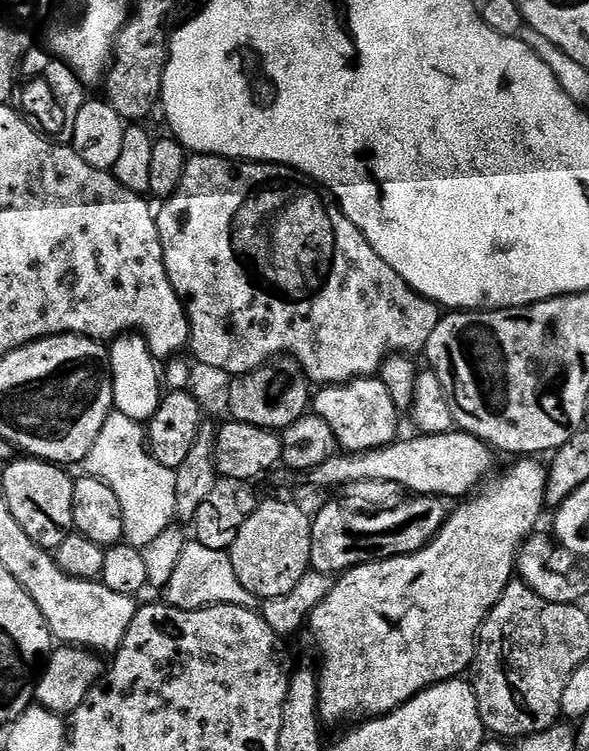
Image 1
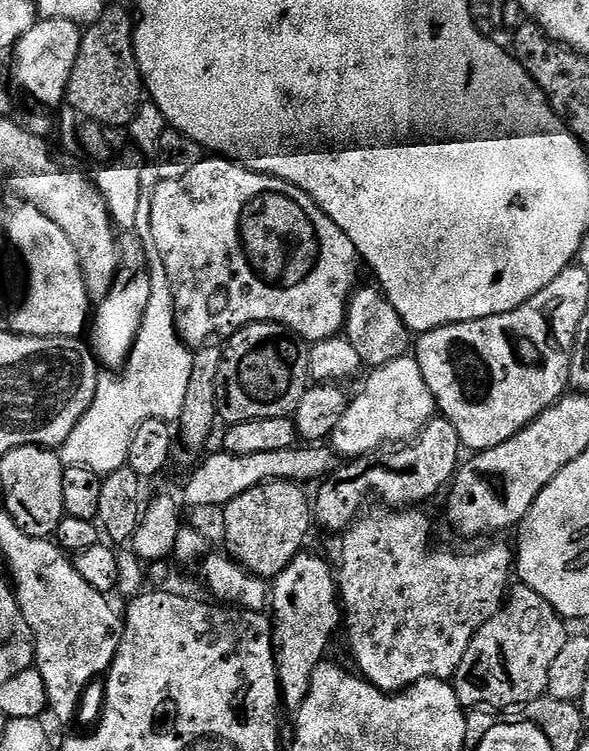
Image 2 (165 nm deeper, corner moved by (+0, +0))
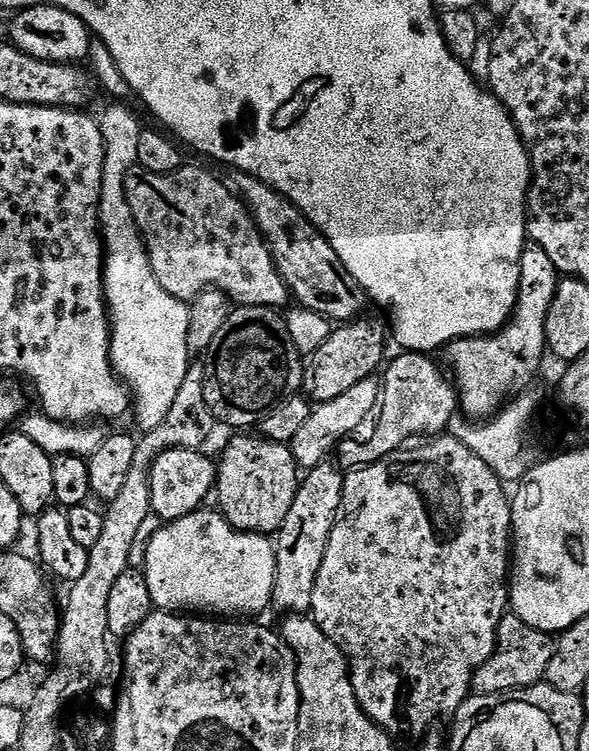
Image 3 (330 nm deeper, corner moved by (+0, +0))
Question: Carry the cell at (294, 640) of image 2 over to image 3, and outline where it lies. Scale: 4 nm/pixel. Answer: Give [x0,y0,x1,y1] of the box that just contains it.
[272,462,345,614]

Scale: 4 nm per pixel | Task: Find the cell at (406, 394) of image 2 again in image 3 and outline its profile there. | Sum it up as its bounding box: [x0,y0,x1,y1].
[290,378,381,470]

